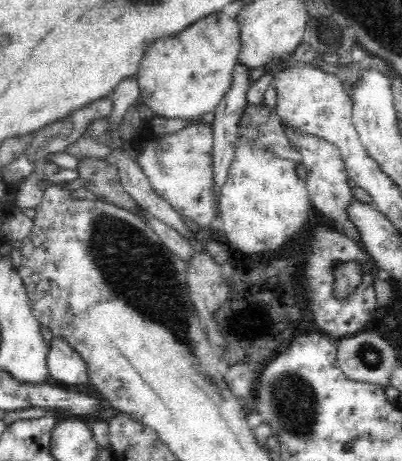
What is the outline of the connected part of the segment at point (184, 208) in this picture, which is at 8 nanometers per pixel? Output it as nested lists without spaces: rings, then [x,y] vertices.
[[[197,121],[172,134],[165,134],[160,137],[151,134],[150,140],[145,143],[145,147],[139,152],[139,166],[145,176],[149,178],[153,191],[165,200],[178,215],[191,217],[195,223],[199,223],[199,226],[203,225],[203,227],[209,227],[211,221],[215,219],[215,215],[219,212],[217,211],[217,200],[213,198],[212,193],[214,178],[212,167],[213,140],[212,124]]]

